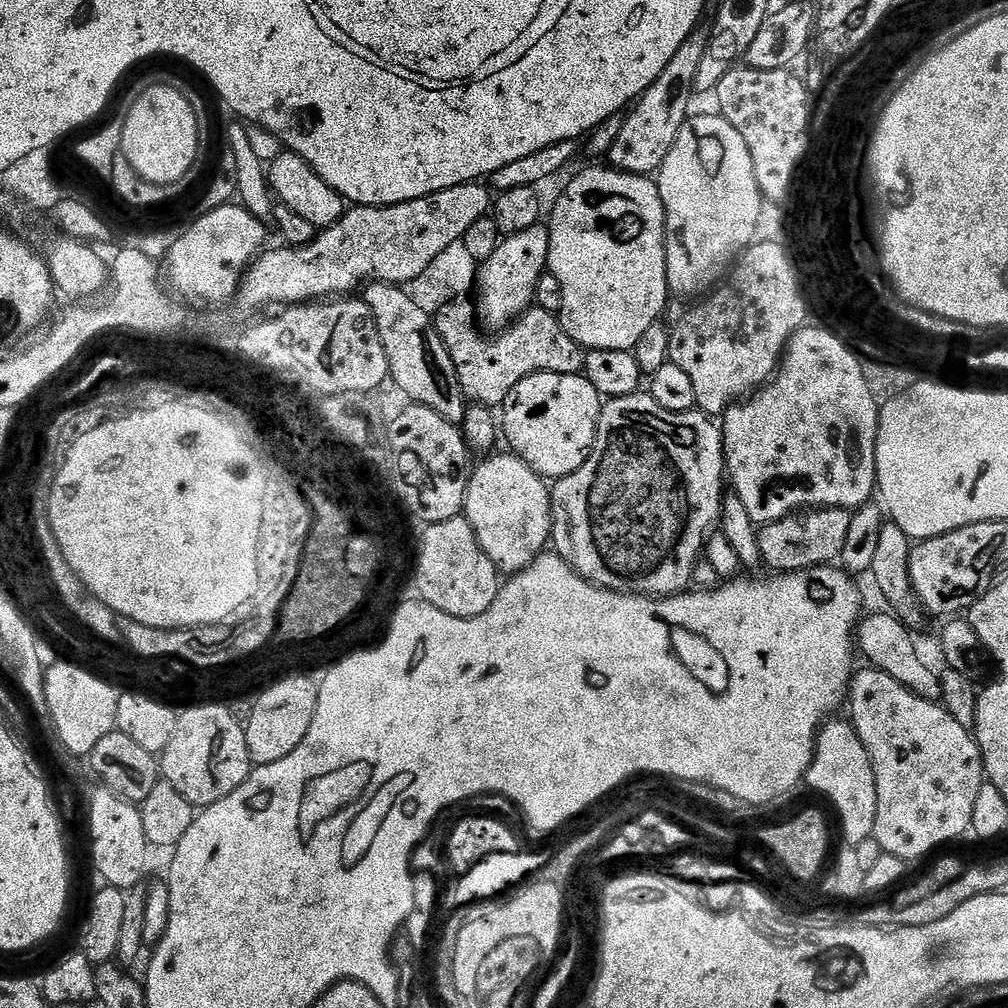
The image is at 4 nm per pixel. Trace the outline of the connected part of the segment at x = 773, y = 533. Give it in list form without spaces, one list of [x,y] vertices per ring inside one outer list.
[[[818,508],[794,512],[778,522],[763,525],[758,532],[758,550],[764,558],[764,564],[772,567],[771,571],[776,574],[835,565],[842,554],[842,546],[846,546],[846,534],[850,534],[851,517],[852,512],[846,508]]]

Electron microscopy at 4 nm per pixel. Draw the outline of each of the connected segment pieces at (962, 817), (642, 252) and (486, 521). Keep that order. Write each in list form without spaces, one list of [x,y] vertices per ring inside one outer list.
[[[864,666],[861,672],[859,669],[853,675],[850,685],[850,704],[851,700],[852,716],[850,715],[850,723],[856,727],[858,738],[862,738],[862,746],[866,746],[866,750],[870,754],[870,762],[874,766],[878,806],[876,807],[872,836],[878,840],[882,852],[889,856],[898,856],[905,862],[920,860],[927,852],[934,851],[939,844],[948,844],[951,840],[958,839],[963,832],[967,833],[972,827],[974,802],[978,799],[978,790],[982,790],[982,786],[986,783],[984,759],[980,753],[980,747],[976,745],[975,735],[969,729],[964,728],[961,723],[956,722],[940,702],[922,698],[918,694],[911,692],[905,684],[898,682],[898,678],[892,678],[890,674],[871,666]]]
[[[611,166],[588,168],[576,175],[572,181],[565,183],[564,193],[556,200],[552,208],[552,217],[547,217],[546,227],[550,234],[550,250],[548,251],[547,271],[558,278],[558,286],[562,286],[562,306],[559,310],[560,324],[574,338],[574,342],[585,350],[622,350],[630,352],[642,339],[642,334],[650,330],[661,319],[664,307],[668,304],[670,289],[666,274],[666,246],[664,245],[664,203],[660,197],[660,186],[655,179],[647,175],[638,175],[617,170]]]
[[[515,454],[508,456],[489,455],[480,465],[471,469],[468,477],[468,493],[463,515],[470,522],[482,550],[504,574],[515,574],[530,566],[549,547],[552,535],[552,493],[549,485],[522,458]]]

